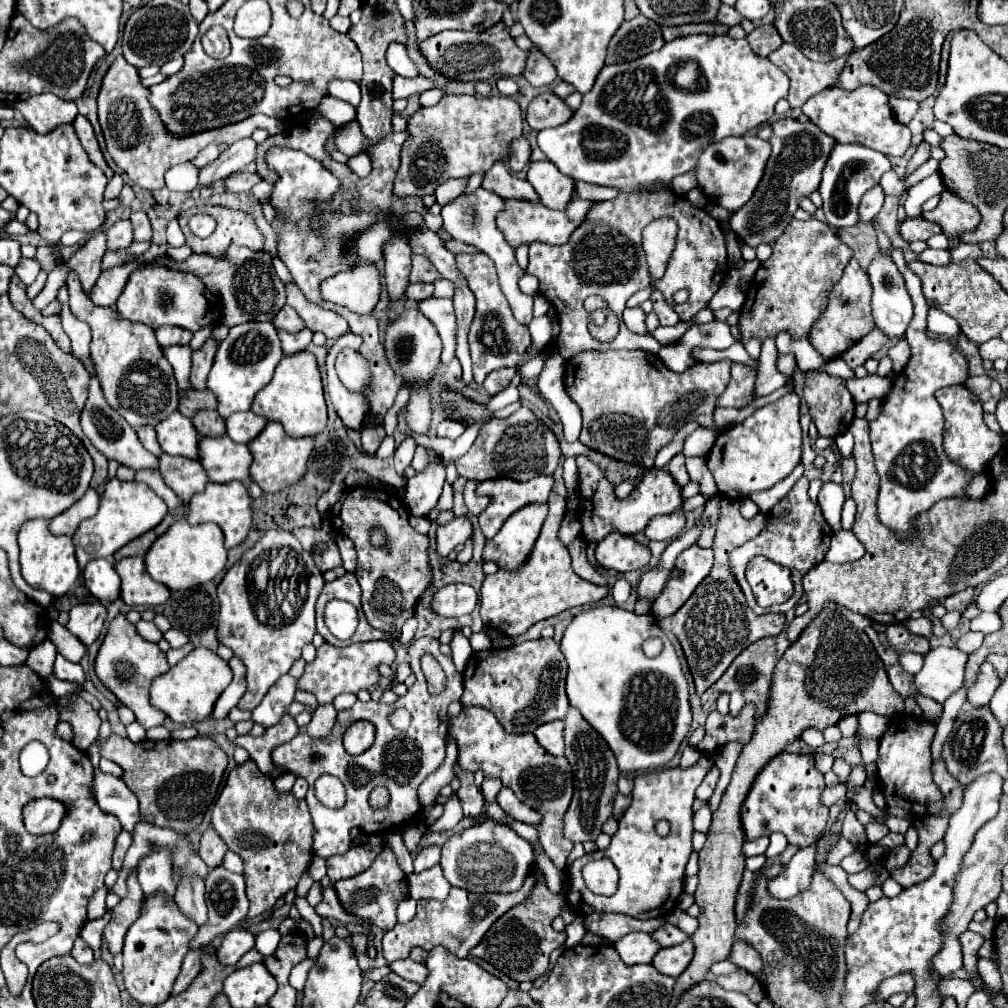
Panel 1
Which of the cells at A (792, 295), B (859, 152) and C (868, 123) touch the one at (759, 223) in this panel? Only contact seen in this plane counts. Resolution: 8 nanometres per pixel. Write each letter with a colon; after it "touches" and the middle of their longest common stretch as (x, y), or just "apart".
A: touches (784, 229)
B: touches (825, 166)
C: touches (823, 131)

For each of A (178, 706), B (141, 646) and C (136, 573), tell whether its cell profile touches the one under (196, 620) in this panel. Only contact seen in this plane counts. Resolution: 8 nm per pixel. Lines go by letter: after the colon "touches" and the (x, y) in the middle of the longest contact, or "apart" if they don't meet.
A: touches (206, 648)
B: apart
C: touches (164, 601)

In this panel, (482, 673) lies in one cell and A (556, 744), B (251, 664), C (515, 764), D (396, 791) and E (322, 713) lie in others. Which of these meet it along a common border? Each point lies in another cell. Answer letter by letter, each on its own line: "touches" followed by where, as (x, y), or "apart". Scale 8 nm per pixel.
A: touches (547, 722)
B: apart
C: touches (497, 720)
D: touches (462, 685)
E: apart

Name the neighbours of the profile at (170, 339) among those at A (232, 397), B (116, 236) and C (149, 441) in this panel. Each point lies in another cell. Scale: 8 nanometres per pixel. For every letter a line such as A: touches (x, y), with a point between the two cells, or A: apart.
A: apart
B: apart
C: apart

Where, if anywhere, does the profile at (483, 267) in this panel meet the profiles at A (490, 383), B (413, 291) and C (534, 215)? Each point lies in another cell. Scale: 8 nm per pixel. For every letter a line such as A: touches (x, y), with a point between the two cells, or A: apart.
A: touches (496, 369)
B: apart
C: apart

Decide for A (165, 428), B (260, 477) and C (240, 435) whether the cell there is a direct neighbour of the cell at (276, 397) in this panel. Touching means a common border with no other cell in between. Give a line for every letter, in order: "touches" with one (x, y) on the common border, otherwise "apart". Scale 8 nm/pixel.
A: apart
B: touches (285, 430)
C: touches (259, 415)

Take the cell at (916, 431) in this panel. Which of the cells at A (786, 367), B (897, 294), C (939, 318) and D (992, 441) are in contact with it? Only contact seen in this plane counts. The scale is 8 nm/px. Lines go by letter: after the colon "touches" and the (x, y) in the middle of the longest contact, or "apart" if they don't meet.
A: apart
B: touches (907, 291)
C: touches (926, 319)
D: touches (943, 428)

